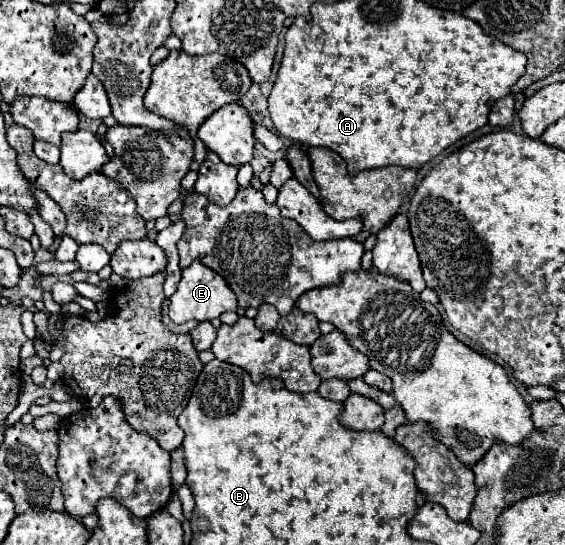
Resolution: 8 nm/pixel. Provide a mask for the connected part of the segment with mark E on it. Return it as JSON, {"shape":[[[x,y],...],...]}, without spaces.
{"shape":[[[194,261],[188,269],[182,271],[182,279],[178,283],[178,289],[170,297],[168,317],[174,323],[186,323],[190,319],[194,319],[194,321],[212,321],[212,319],[220,317],[224,311],[236,311],[236,309],[238,309],[236,295],[232,293],[232,289],[228,289],[226,281],[216,271],[208,269],[204,263]]]}

